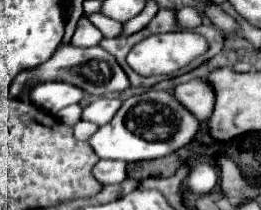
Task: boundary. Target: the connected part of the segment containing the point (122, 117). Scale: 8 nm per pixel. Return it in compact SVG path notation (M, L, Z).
M149 90L127 98L113 120L101 126L87 142L99 158L139 162L167 156L189 144L199 130L199 122L181 104L175 102L169 90Z

